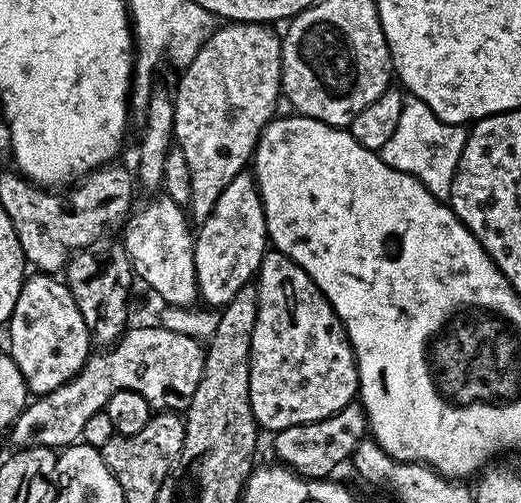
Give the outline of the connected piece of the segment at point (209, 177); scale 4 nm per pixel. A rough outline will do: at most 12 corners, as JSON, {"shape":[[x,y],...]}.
{"shape":[[211,33],[174,88],[200,224],[279,113],[282,40]]}

